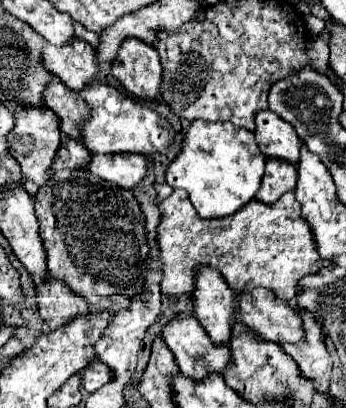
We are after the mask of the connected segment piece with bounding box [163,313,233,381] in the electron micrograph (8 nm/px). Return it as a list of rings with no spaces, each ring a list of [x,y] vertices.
[[[181,313],[179,317],[175,317],[165,329],[163,329],[163,339],[167,343],[167,347],[173,351],[175,361],[181,369],[181,373],[185,377],[191,377],[195,381],[205,379],[209,373],[223,373],[231,363],[231,351],[229,347],[221,347],[221,345],[213,345],[207,331],[201,327],[201,323],[191,315],[191,313]]]

